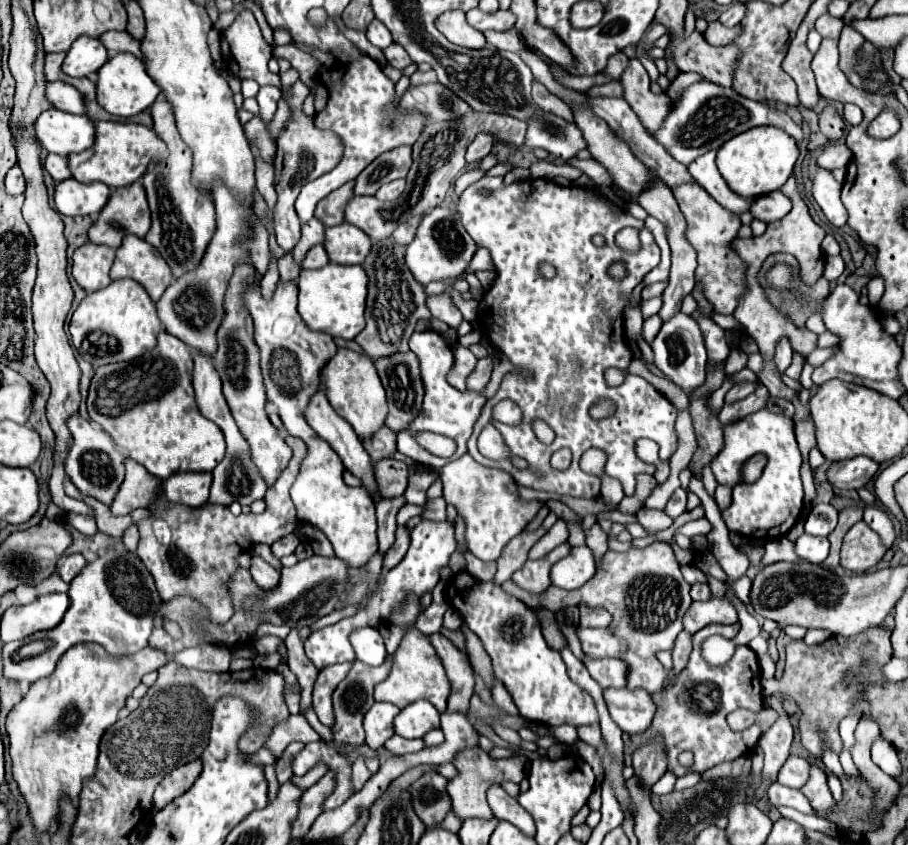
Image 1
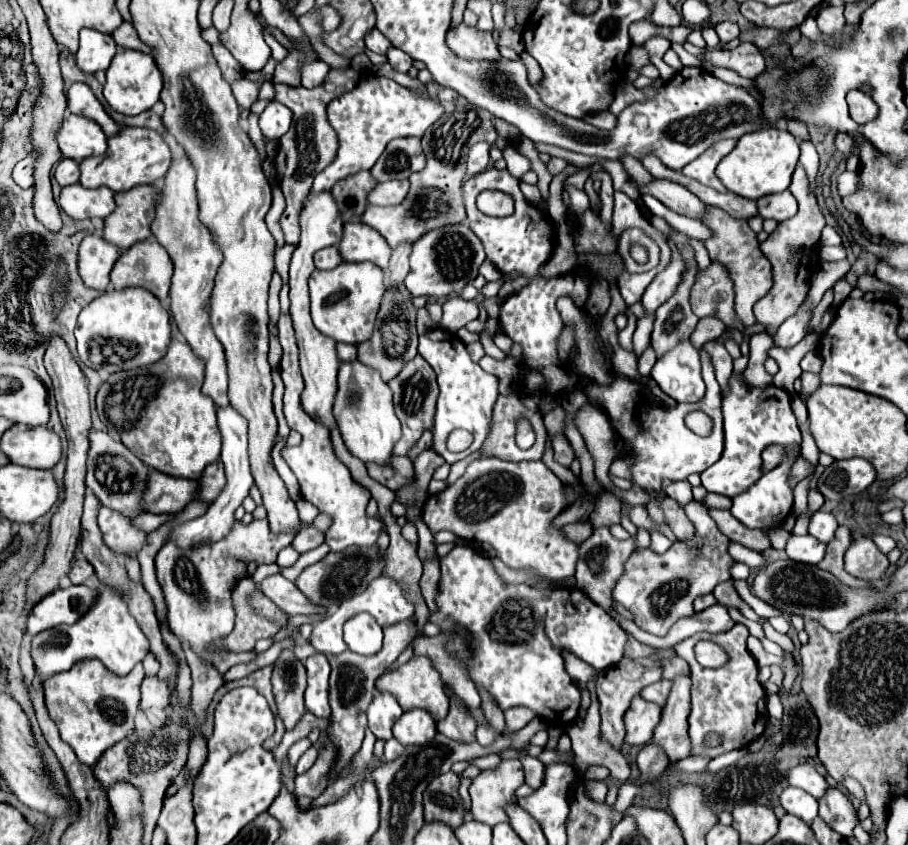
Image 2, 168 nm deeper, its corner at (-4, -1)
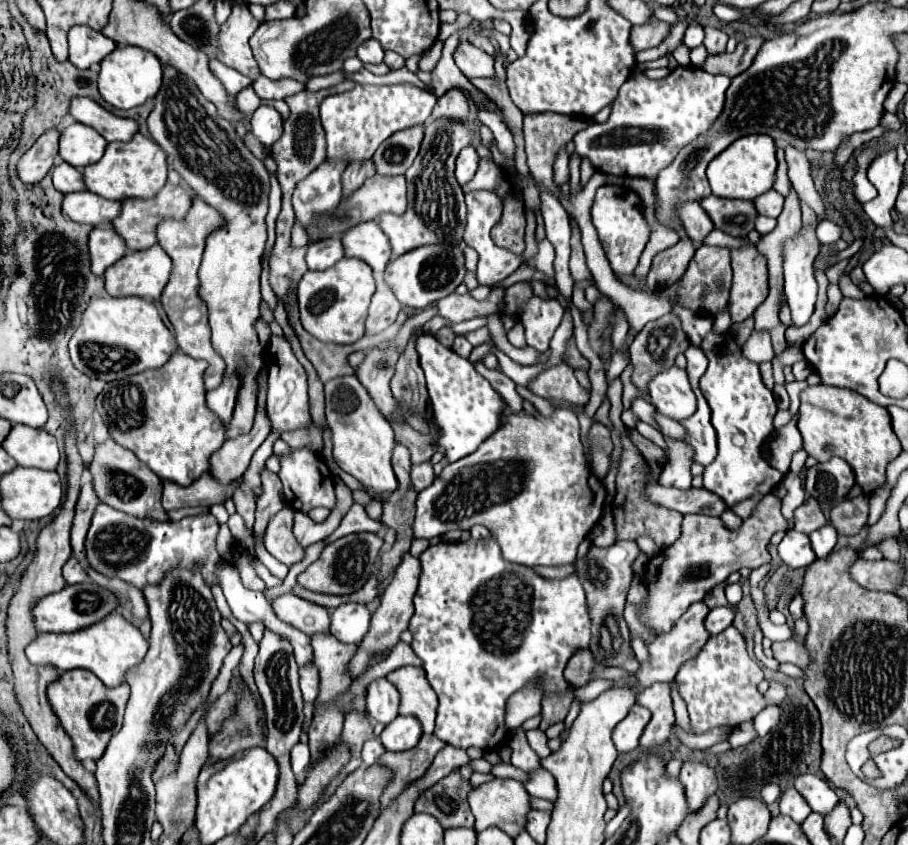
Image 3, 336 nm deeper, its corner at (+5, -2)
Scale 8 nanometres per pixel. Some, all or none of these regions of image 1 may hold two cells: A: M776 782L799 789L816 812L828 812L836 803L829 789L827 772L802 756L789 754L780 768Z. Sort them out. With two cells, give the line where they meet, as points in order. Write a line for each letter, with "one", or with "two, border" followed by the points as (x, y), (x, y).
A: two, border (811, 763), (808, 769), (808, 777), (800, 789)

